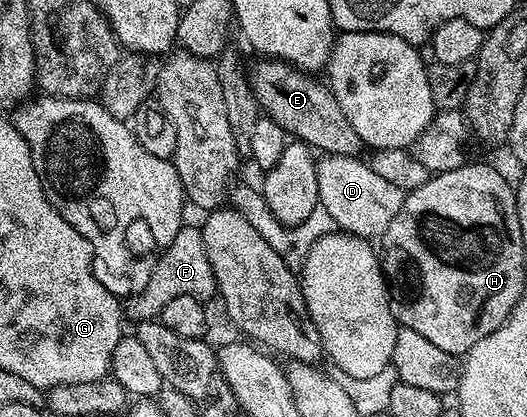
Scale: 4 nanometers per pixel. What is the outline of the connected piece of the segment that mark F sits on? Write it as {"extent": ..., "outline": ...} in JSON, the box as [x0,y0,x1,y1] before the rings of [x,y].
{"extent":[124,224,216,322],"outline":[[[183,224],[182,230],[172,239],[168,248],[160,254],[156,267],[152,271],[150,281],[142,293],[136,293],[124,305],[124,313],[131,322],[153,321],[161,318],[165,305],[179,295],[192,295],[209,299],[215,296],[216,286],[212,275],[212,265],[208,263],[208,255],[204,251],[202,230],[197,224]]]}

